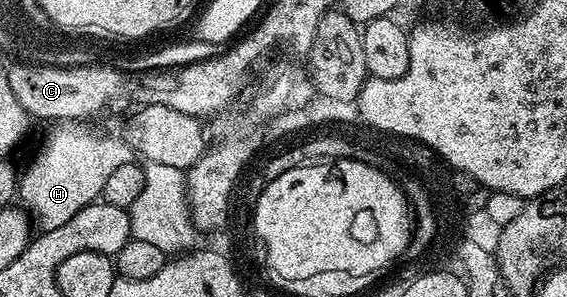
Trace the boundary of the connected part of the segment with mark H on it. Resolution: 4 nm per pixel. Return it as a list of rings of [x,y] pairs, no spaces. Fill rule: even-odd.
[[[83,124],[60,125],[56,129],[59,131],[44,144],[43,151],[36,156],[35,163],[24,174],[22,171],[21,177],[18,179],[18,201],[24,202],[20,203],[29,211],[34,225],[40,231],[61,228],[61,224],[65,224],[65,220],[77,216],[77,212],[81,212],[81,208],[85,208],[102,195],[105,180],[109,180],[110,174],[115,169],[121,168],[121,164],[129,164],[133,161],[131,146],[122,137],[106,138],[103,134],[94,134],[93,131],[86,130],[85,127],[86,125]]]

